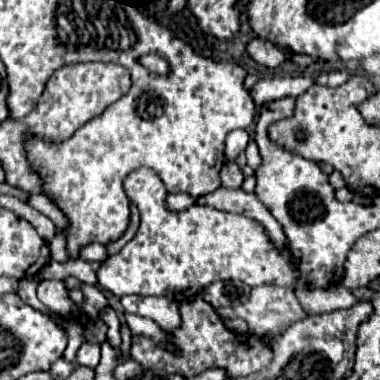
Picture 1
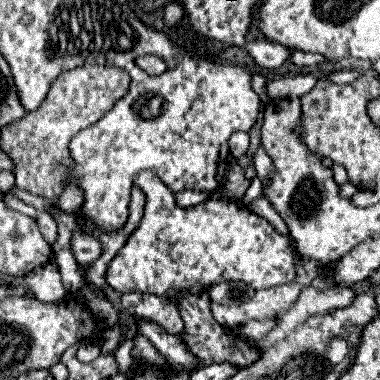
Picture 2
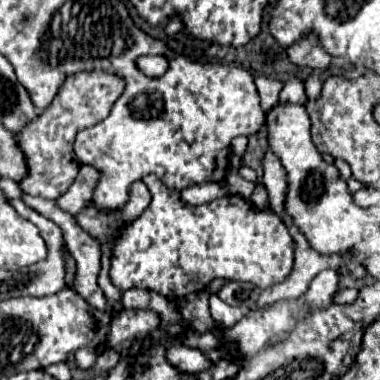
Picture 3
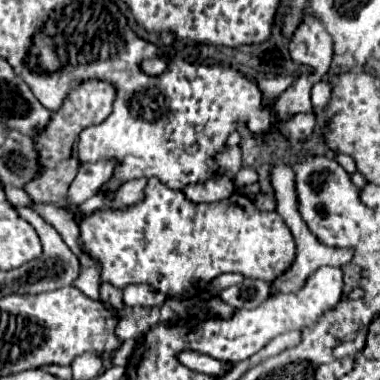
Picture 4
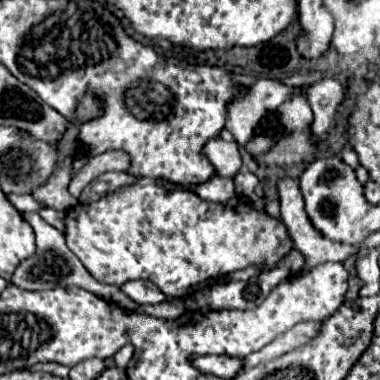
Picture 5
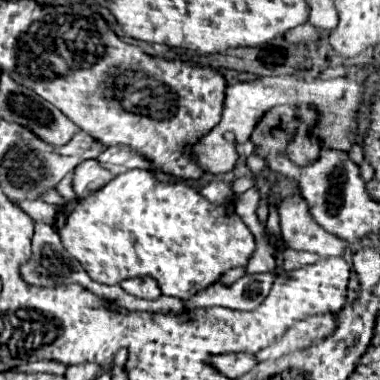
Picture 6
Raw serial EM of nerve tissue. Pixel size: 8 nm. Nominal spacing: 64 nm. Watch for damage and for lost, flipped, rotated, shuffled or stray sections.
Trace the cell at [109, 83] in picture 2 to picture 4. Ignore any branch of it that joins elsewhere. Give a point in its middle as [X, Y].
[91, 103]

